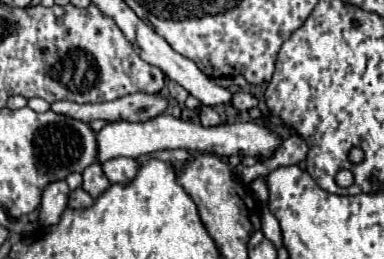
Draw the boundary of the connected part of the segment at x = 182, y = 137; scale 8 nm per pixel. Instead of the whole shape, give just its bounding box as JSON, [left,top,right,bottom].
[97,114,281,164]

